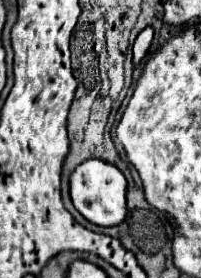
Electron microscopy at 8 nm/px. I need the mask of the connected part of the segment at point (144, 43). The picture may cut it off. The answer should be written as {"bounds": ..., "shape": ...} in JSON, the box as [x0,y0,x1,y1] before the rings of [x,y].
{"bounds":[132,27,152,65],"shape":[[[146,27],[146,29],[142,29],[142,31],[138,33],[134,41],[132,53],[133,63],[135,63],[135,65],[141,63],[148,57],[150,53],[150,43],[152,43],[152,27]]]}

